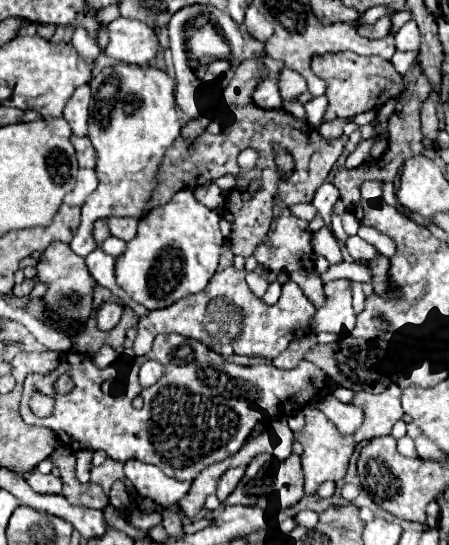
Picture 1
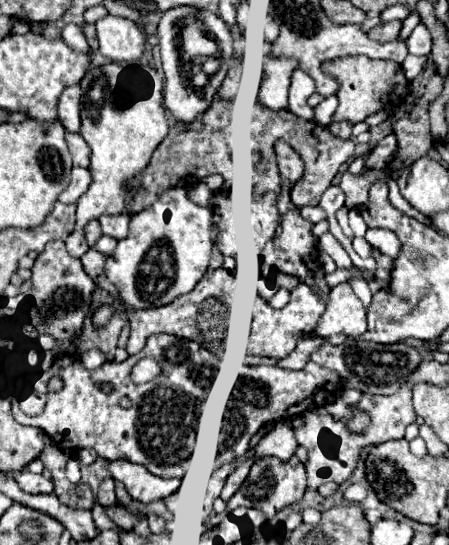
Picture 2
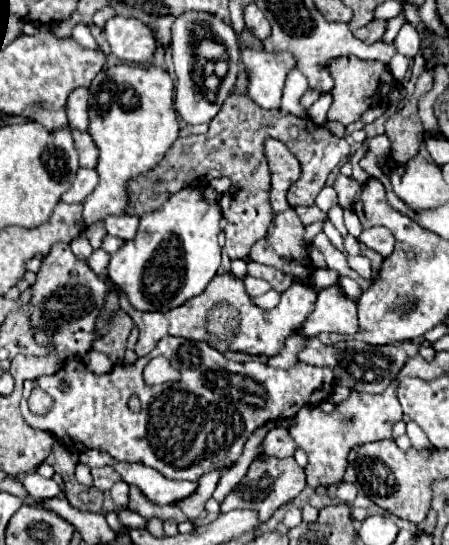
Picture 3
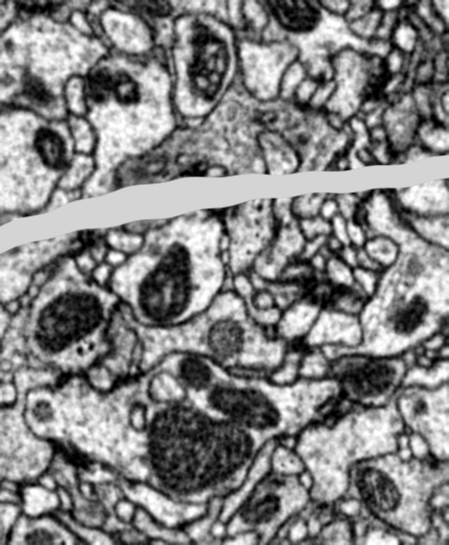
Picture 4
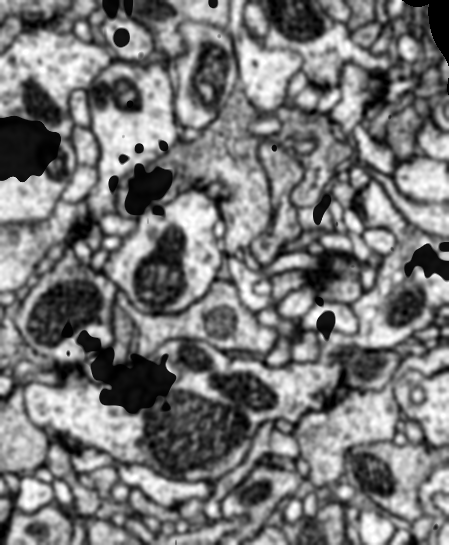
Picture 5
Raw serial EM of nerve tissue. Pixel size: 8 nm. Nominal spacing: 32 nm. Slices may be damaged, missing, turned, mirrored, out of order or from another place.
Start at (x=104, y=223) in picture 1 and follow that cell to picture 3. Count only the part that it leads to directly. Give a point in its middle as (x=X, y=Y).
(x=96, y=234)

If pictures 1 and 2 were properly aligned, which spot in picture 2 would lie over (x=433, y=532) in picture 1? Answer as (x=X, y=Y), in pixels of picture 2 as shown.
(x=447, y=534)

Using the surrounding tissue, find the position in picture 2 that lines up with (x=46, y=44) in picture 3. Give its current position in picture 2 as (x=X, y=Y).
(x=37, y=43)

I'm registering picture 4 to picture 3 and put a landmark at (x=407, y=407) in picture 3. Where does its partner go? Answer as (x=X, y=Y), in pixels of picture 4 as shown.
(x=410, y=419)

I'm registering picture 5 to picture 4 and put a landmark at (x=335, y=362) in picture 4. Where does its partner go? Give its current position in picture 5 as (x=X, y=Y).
(x=332, y=349)

